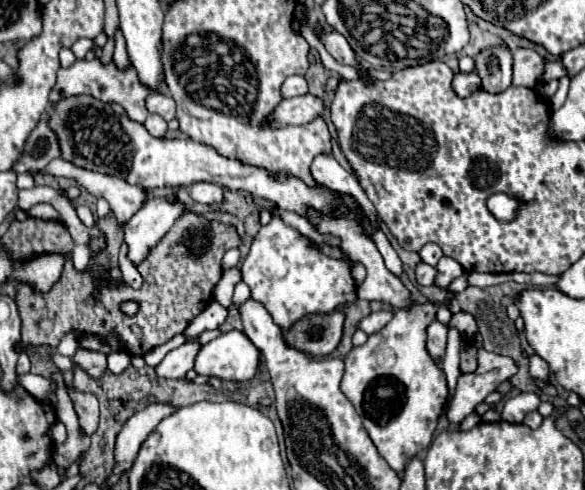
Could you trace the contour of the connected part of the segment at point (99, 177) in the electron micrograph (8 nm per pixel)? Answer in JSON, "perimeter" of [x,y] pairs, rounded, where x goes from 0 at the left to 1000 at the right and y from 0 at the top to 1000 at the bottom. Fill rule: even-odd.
{"perimeter":[[[108,320],[91,324],[77,345],[70,345],[63,353],[125,365],[125,369],[132,369],[135,382],[152,390],[159,402],[179,402],[190,418],[190,431],[200,439],[203,451],[217,451],[248,414],[248,386],[244,382],[217,378],[217,369],[193,361],[193,357],[149,349],[142,341],[125,337],[121,329],[108,324]]]}

